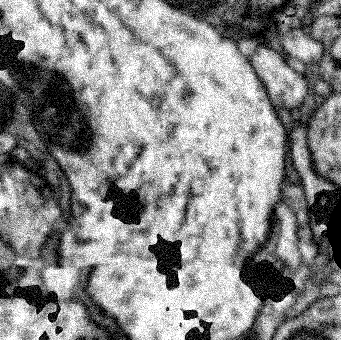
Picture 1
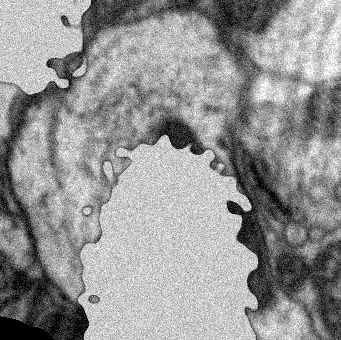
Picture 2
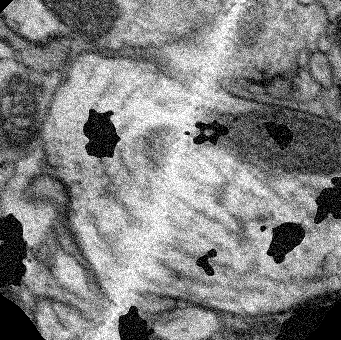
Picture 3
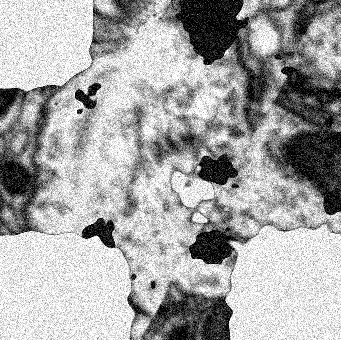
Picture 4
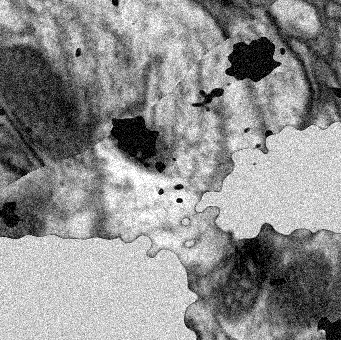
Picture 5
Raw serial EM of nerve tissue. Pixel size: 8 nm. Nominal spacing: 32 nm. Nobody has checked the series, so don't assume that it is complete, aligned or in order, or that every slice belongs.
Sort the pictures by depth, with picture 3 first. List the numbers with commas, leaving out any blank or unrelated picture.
3, 5, 2, 1, 4

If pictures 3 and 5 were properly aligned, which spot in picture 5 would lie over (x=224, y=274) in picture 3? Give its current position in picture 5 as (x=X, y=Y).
(x=193, y=52)

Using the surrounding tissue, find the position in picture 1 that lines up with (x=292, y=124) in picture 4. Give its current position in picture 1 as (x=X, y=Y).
(x=67, y=159)

